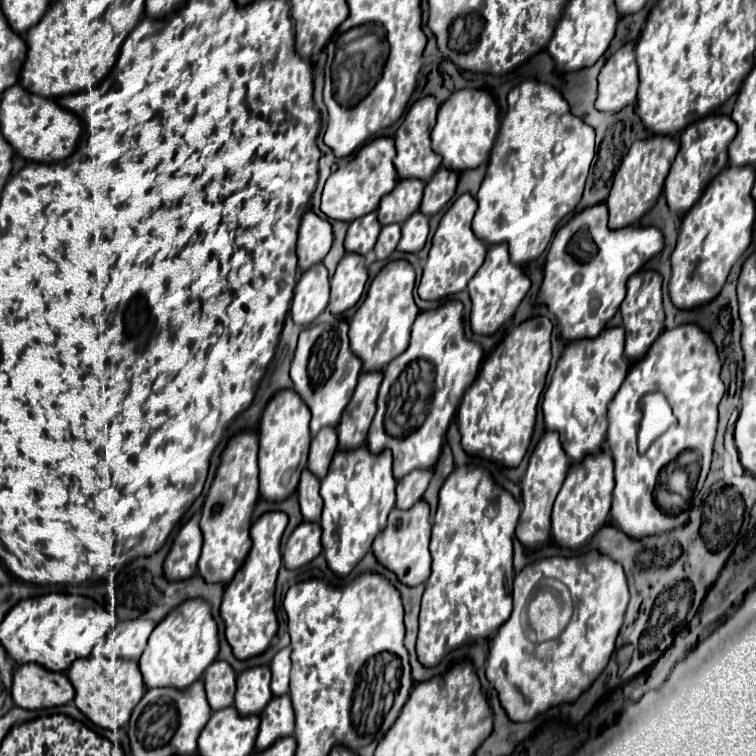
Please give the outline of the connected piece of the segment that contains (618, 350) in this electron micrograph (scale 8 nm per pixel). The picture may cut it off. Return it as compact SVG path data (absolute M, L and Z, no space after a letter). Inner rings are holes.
M623 326L605 328L595 338L573 340L565 346L549 388L543 394L545 426L561 434L561 444L567 456L575 462L601 448L607 432L607 404L619 390L631 360L623 356Z

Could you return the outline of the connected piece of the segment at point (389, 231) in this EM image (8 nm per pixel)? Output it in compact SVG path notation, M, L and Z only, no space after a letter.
M387 224L387 226L383 226L381 234L377 238L377 244L373 248L377 260L389 258L389 254L397 248L399 238L401 238L401 226L399 224Z

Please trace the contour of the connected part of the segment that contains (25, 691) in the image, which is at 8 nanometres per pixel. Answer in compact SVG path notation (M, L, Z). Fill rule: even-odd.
M21 664L13 672L11 696L17 706L37 710L71 702L75 688L63 672L51 672L39 664Z

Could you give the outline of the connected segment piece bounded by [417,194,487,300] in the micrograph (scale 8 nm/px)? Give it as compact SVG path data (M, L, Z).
M461 194L451 204L451 208L443 214L439 228L433 236L429 258L423 266L423 278L417 290L423 300L439 300L443 296L465 290L467 282L473 278L473 274L483 264L487 246L479 238L475 238L475 234L471 232L471 220L473 220L475 210L477 210L477 200L471 194Z

